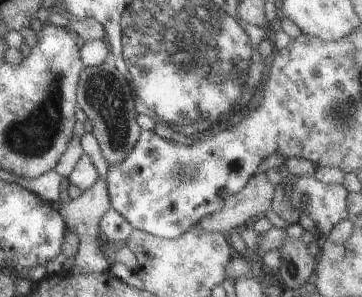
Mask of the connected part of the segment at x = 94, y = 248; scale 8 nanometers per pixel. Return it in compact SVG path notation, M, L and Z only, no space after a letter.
M98 177L98 180L77 199L72 199L67 203L57 203L56 210L64 217L68 230L75 232L79 236L80 246L75 256L72 272L77 275L89 275L103 273L109 270L107 257L100 246L102 232L99 229L99 222L105 212L112 209L106 180Z

